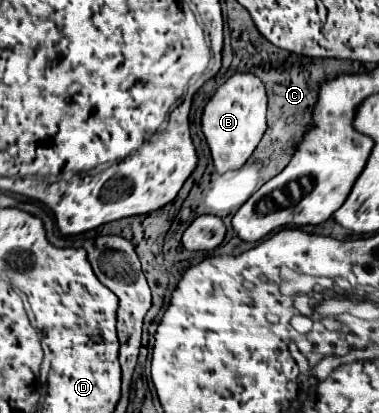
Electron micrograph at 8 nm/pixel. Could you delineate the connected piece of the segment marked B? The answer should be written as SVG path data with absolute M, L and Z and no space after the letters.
M237 72L215 90L215 94L203 108L201 130L211 150L217 174L237 170L247 162L247 158L253 154L253 150L257 148L259 140L267 130L265 112L267 112L265 84L251 72Z

